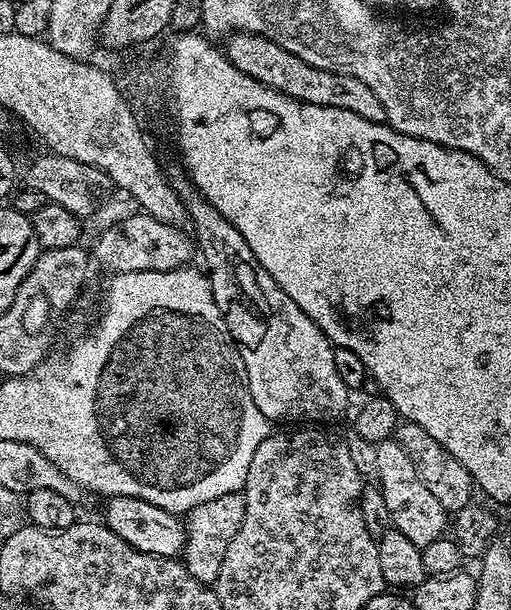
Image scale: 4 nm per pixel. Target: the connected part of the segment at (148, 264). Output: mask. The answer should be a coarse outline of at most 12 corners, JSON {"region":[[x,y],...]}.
{"region":[[135,211],[104,229],[90,257],[109,274],[182,269],[183,228]]}

